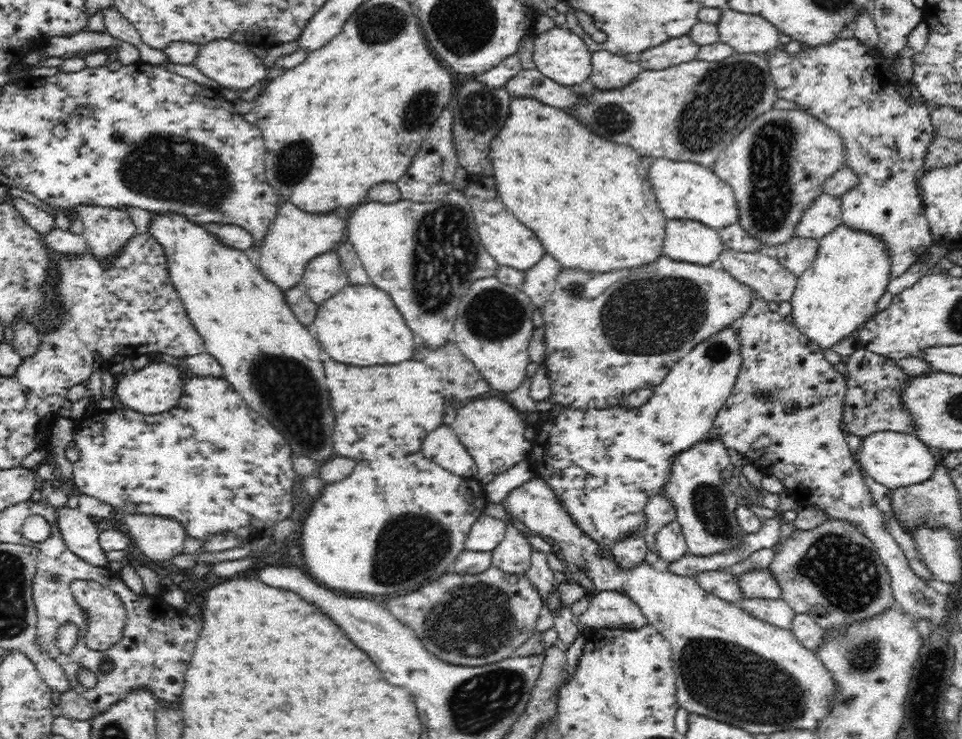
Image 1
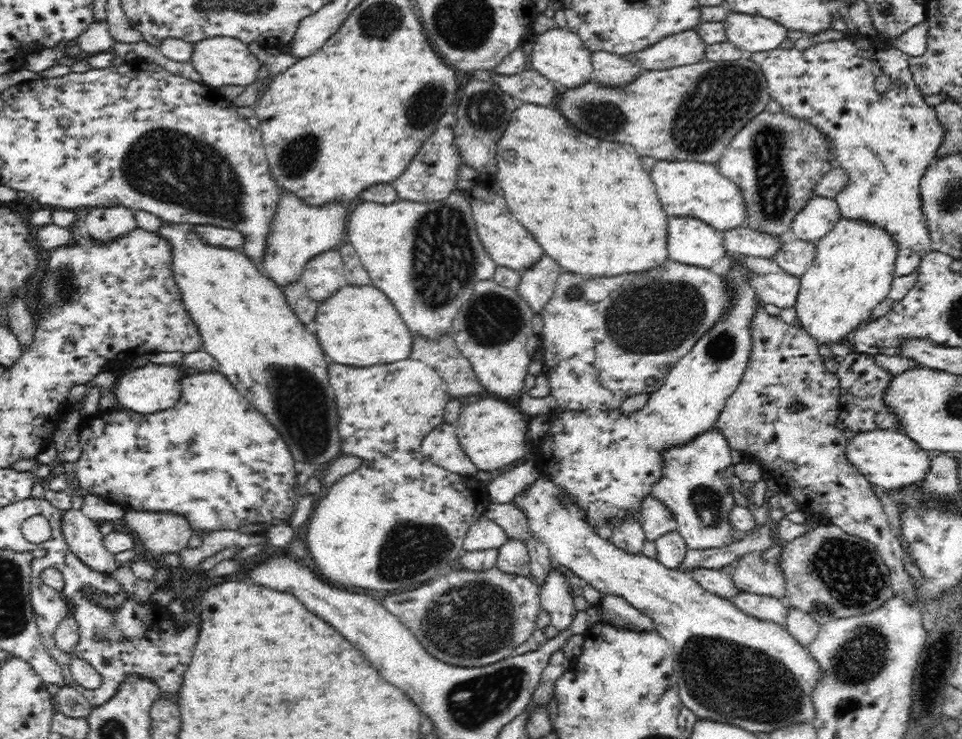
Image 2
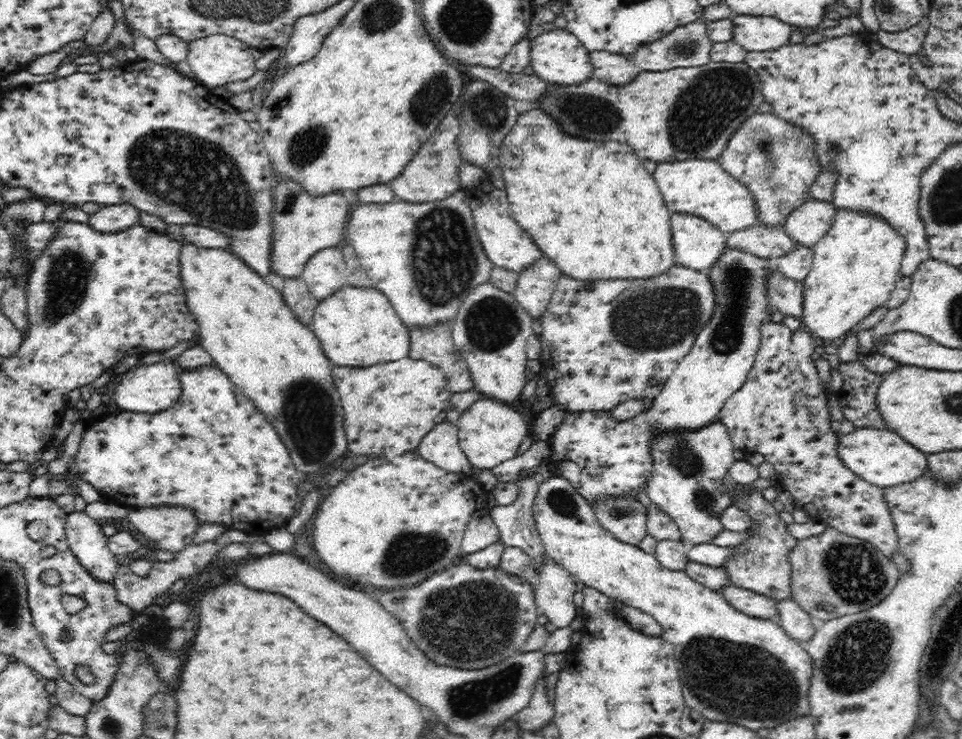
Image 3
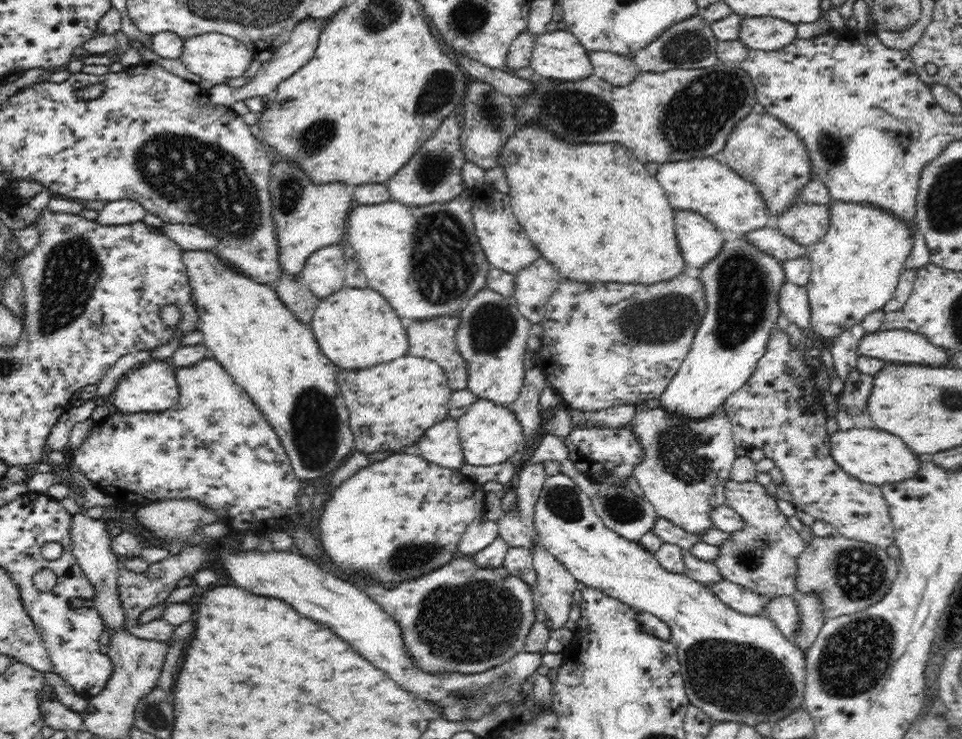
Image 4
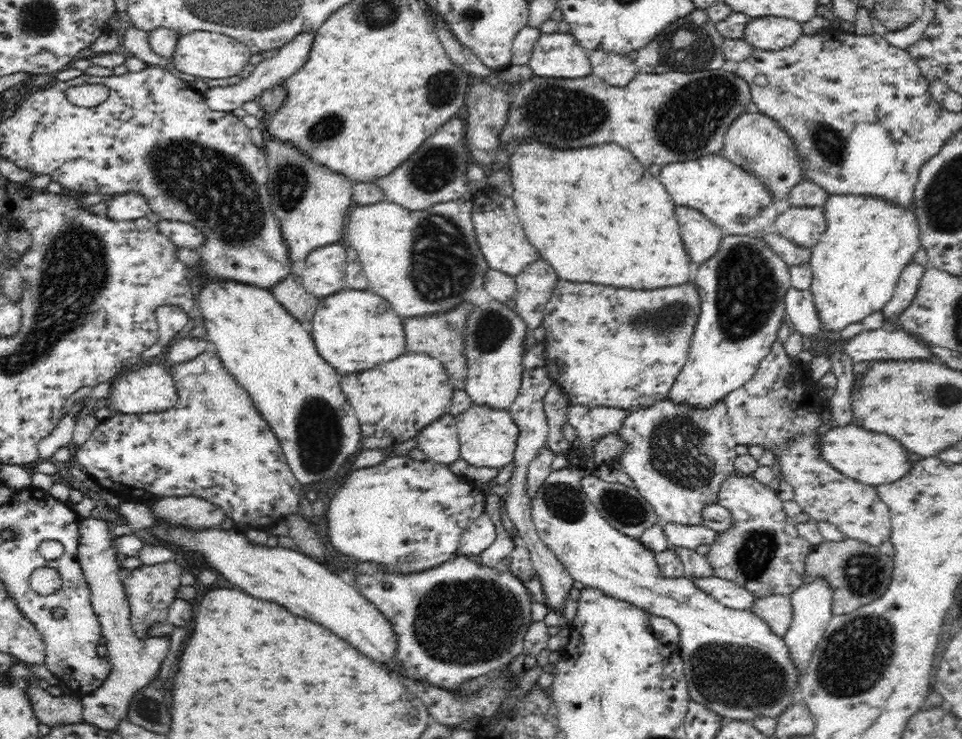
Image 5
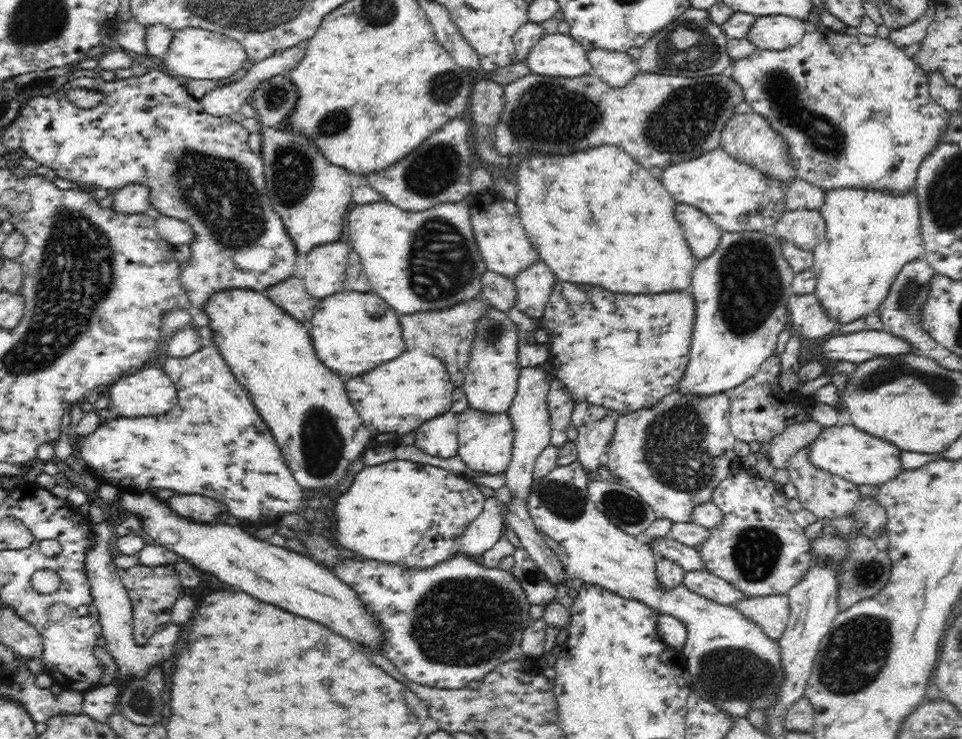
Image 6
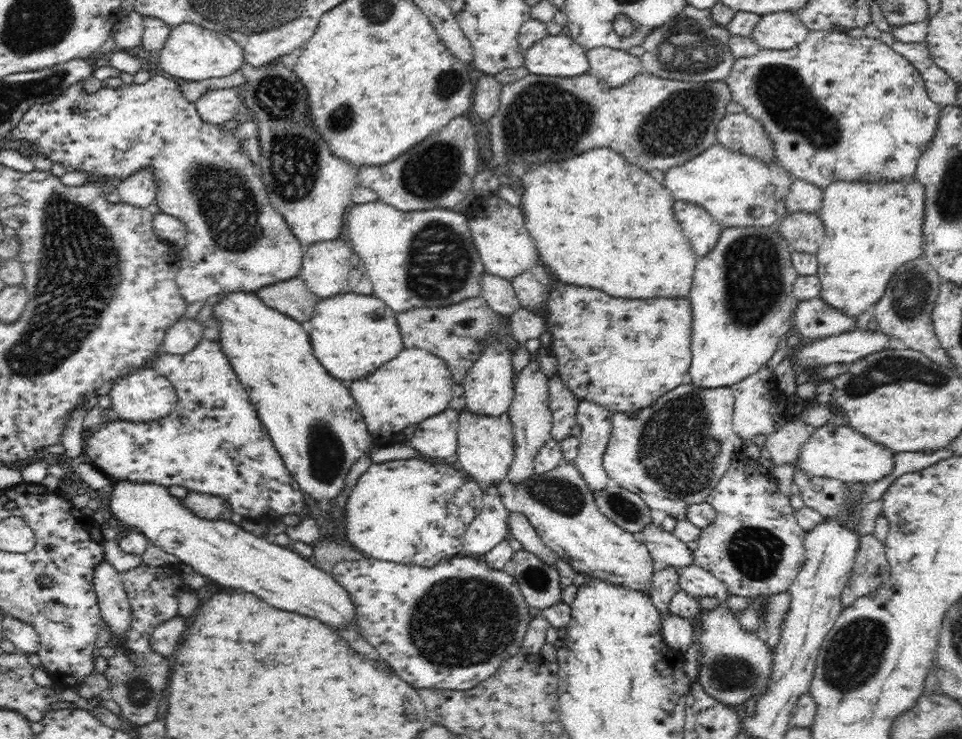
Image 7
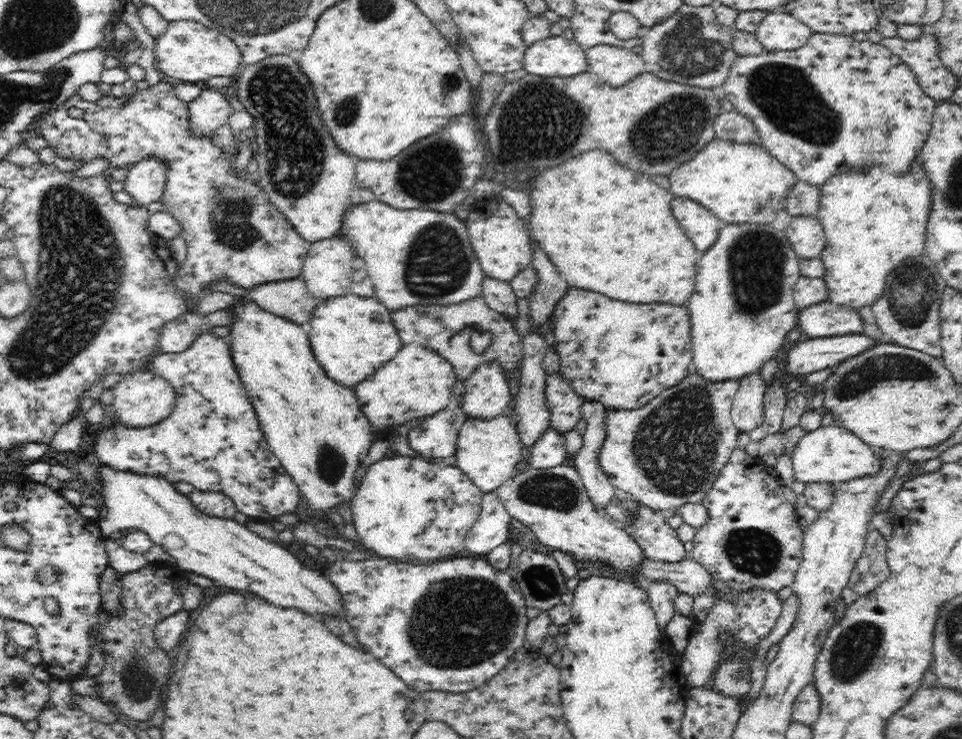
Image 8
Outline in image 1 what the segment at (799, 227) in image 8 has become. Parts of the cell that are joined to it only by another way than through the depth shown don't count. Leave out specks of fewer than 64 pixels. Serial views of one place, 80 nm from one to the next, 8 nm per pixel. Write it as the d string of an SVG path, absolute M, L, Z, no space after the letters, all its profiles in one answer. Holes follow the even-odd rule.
M822 193L812 200L796 222L795 236L816 239L826 236L843 222L840 199Z

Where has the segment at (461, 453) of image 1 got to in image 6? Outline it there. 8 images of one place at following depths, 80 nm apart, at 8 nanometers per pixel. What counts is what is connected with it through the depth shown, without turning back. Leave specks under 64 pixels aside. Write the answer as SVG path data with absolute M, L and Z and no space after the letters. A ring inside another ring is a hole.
M452 411L426 420L415 430L413 444L430 456L452 458L458 450L457 424L457 414Z

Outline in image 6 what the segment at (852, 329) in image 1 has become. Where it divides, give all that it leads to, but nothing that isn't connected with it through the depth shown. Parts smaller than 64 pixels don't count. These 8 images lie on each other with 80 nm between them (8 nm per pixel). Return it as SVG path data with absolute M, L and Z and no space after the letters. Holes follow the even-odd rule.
M834 188L825 191L824 204L820 214L825 222L825 235L816 245L813 253L813 271L816 273L815 295L831 318L848 324L875 314L878 306L890 290L901 268L909 262L923 257L920 205L915 189L904 194L873 188Z

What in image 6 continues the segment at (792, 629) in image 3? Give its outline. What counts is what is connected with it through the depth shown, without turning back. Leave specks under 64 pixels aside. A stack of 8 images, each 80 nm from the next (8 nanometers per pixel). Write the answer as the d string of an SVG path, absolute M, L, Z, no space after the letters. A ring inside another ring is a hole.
M787 594L747 597L734 602L733 606L775 641L782 636L789 622L790 603Z

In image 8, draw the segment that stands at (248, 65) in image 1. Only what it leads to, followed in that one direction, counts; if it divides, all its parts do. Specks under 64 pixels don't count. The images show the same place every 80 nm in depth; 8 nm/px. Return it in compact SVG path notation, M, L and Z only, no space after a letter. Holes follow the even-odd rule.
M194 20L169 22L162 34L154 36L154 42L154 64L178 82L198 86L200 81L207 81L212 76L232 77L241 65L240 49L231 38Z

